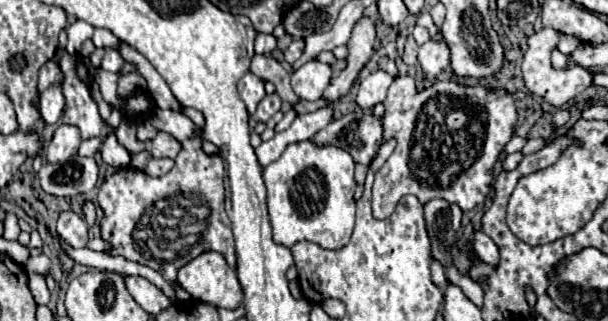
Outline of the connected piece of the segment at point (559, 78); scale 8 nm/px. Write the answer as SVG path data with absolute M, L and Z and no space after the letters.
M541 28L541 30L533 32L527 38L527 50L525 50L523 64L521 64L527 90L533 96L539 96L541 100L545 100L553 108L563 106L565 102L569 102L571 98L575 98L577 94L581 94L583 90L587 90L591 86L591 74L587 74L587 70L583 66L573 66L567 70L555 70L551 66L551 52L557 48L557 44L559 44L559 32L557 30Z

